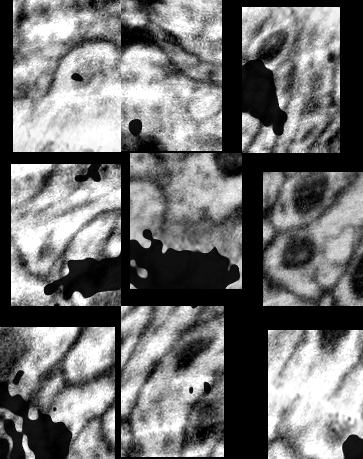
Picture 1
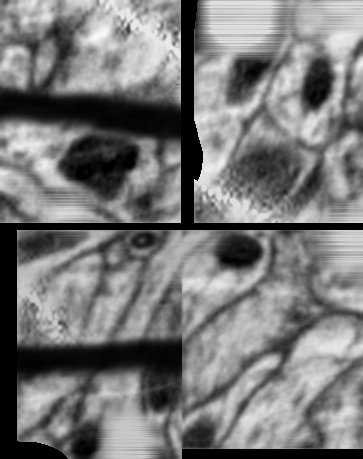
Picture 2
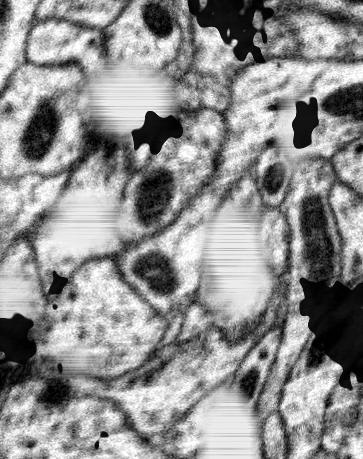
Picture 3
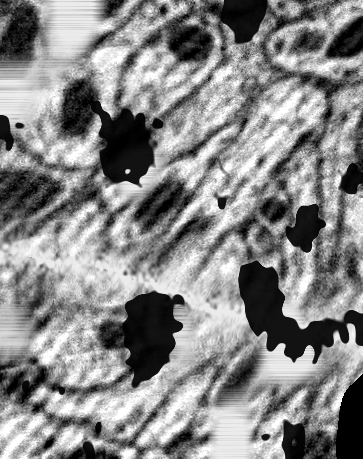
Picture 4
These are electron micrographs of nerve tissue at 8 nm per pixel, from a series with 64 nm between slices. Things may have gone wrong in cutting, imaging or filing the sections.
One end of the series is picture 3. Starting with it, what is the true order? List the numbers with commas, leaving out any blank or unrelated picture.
3, 1, 4, 2

